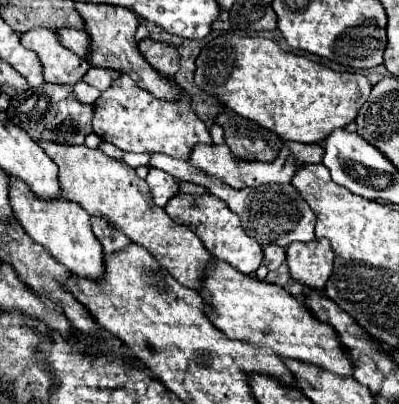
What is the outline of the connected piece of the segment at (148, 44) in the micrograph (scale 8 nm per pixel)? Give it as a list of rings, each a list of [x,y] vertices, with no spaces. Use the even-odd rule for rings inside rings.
[[[142,39],[138,43],[138,49],[142,57],[164,77],[174,77],[174,73],[178,71],[178,53],[174,47],[152,39]]]

